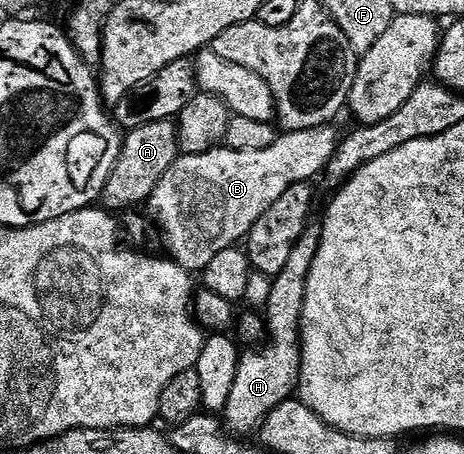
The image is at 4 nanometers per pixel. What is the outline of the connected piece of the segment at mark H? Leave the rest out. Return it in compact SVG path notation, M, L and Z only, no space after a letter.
M312 222L304 230L304 234L300 234L300 242L296 242L296 246L292 246L292 254L288 258L288 262L284 265L284 270L280 270L280 274L276 274L272 278L272 291L268 293L268 302L264 309L264 317L266 321L266 342L264 346L247 347L245 351L239 355L238 365L236 366L236 379L232 381L232 391L228 394L228 406L224 413L224 424L231 433L237 434L239 437L249 437L249 432L257 433L262 427L262 423L266 421L268 416L272 414L272 410L276 410L276 406L280 406L284 401L291 399L298 391L298 379L300 378L300 366L302 365L302 311L304 310L304 290L308 286L308 270L312 270L312 262L316 259L316 250L320 250L320 238L322 237L321 223Z

